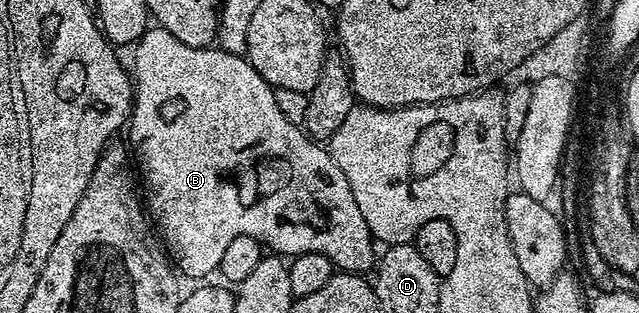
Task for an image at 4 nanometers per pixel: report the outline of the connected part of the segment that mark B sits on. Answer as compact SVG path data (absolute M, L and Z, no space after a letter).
M159 26L149 27L143 38L136 41L134 51L136 57L133 58L132 64L130 63L130 72L134 77L134 95L132 115L126 128L129 140L127 143L134 149L134 160L142 177L142 192L146 197L147 215L181 277L189 276L190 279L196 280L192 282L200 282L203 281L200 280L203 276L208 276L211 272L215 273L222 262L222 253L225 252L226 245L234 242L234 238L239 236L254 238L265 249L284 258L295 258L309 252L330 258L333 266L341 272L368 274L373 271L378 260L378 252L372 249L374 247L372 232L366 226L366 218L362 218L362 210L358 210L358 202L354 202L354 190L350 190L350 182L346 182L346 174L338 170L338 162L334 162L334 158L323 143L313 140L301 125L289 122L283 116L282 110L278 110L278 102L274 102L272 85L264 81L262 74L254 70L254 66L247 58L234 52L226 52L219 46L210 48L186 46L178 42L178 38L174 38L165 28Z

